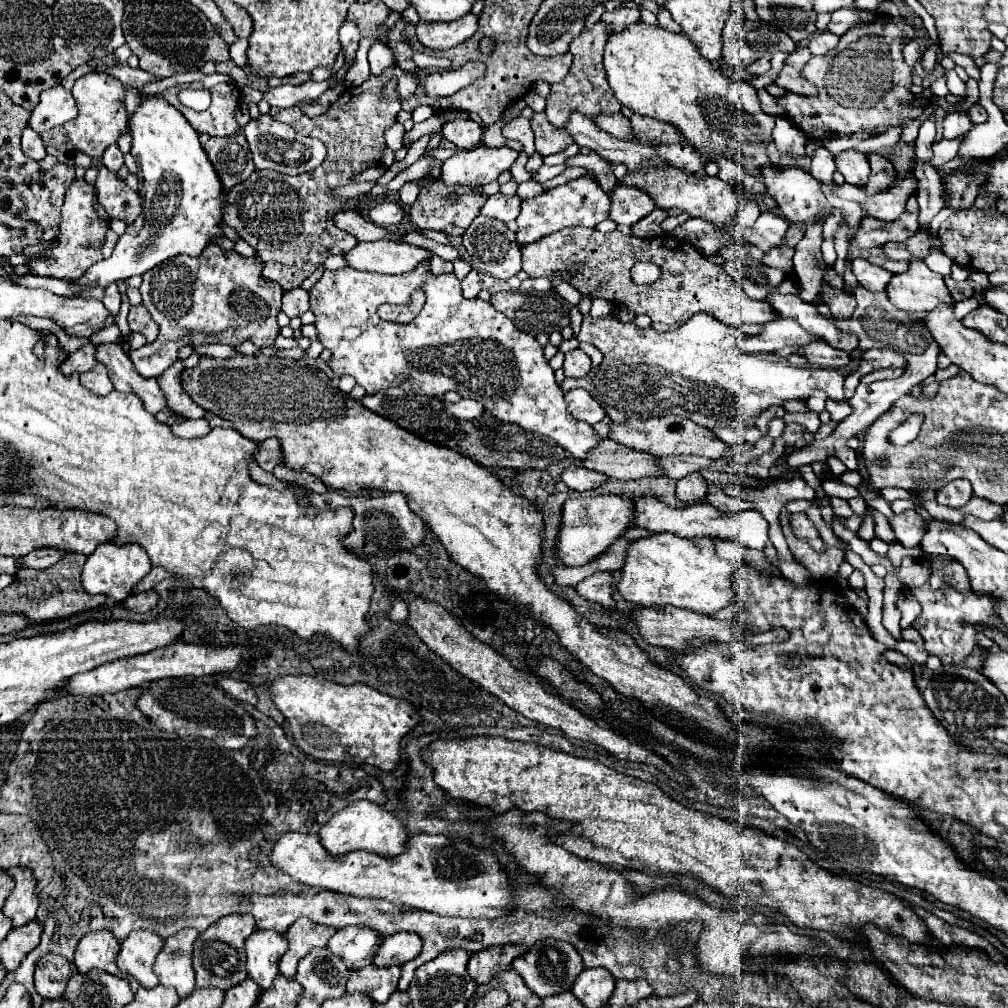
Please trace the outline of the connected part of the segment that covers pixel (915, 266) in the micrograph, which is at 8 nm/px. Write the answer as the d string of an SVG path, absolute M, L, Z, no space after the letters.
M912 259L906 273L894 275L886 293L892 305L920 321L924 321L938 303L954 305L942 275L930 271L922 259Z

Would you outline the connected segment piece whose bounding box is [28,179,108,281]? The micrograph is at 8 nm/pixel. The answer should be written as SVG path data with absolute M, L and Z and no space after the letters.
M84 179L74 181L66 193L64 205L62 205L62 223L60 223L60 235L56 239L56 247L44 251L46 259L32 261L28 267L36 275L46 275L46 277L56 277L56 279L66 279L66 281L76 281L84 275L88 267L94 265L94 261L102 261L100 253L100 243L108 231L108 225L102 223L94 211L94 201L96 201L96 189L94 185L88 185Z

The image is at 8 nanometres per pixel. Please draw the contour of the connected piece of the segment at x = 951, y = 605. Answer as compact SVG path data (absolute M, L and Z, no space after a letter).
M926 583L924 587L918 587L914 597L918 599L918 603L922 605L922 615L914 621L914 627L918 629L918 633L924 639L924 647L930 655L936 655L944 665L950 663L960 663L966 655L970 655L972 651L978 651L980 647L974 643L976 637L976 629L972 629L970 625L960 625L960 621L966 623L974 623L974 621L986 621L992 625L1002 625L1000 617L994 611L996 601L990 595L976 595L974 591L968 591L966 595L958 593L956 589L952 589L950 585L944 585L938 591L932 591L930 585Z

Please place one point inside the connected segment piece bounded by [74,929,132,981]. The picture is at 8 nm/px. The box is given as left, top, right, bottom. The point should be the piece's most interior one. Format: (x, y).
(99, 949)

